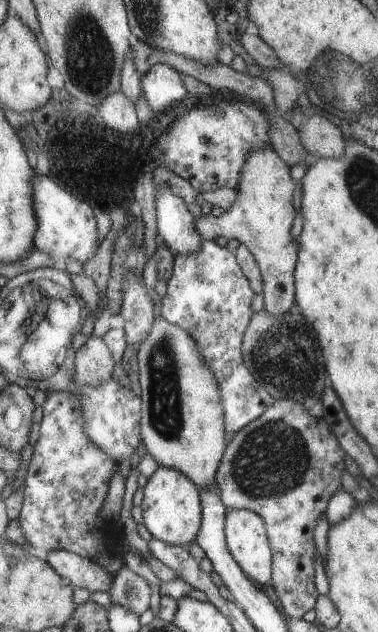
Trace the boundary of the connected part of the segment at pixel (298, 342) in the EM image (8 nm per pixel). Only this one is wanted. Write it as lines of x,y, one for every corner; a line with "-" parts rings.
264,307
255,313
244,335
244,358
247,367
276,399
292,399
305,403
309,395
321,397
331,379
327,375
319,333
307,323
303,313
295,311
271,315

